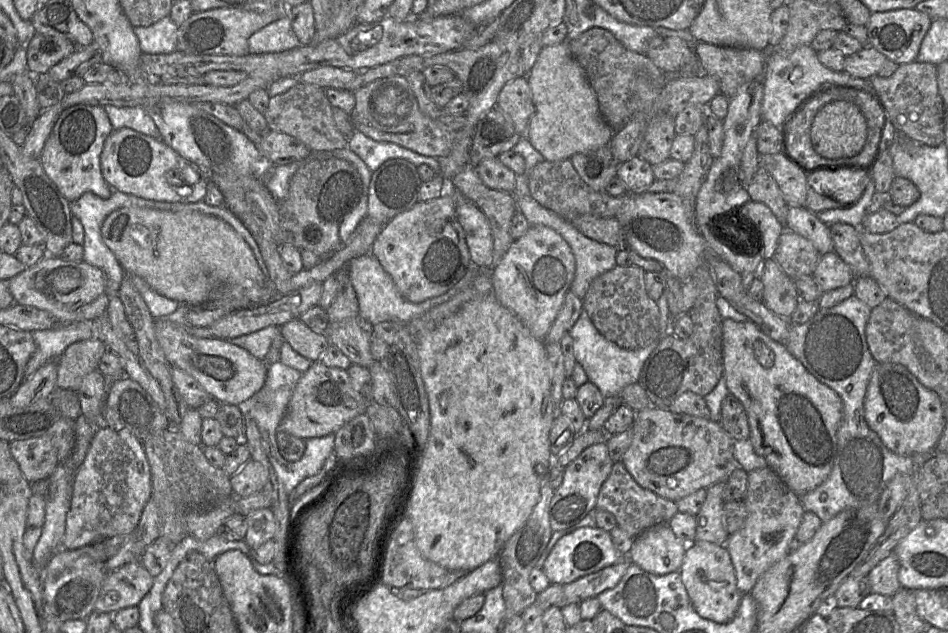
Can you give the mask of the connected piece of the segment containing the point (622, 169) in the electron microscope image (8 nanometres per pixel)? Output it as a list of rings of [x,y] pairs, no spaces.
[[[639,156],[620,164],[616,176],[624,183],[627,192],[634,194],[648,191],[655,181],[652,165]]]

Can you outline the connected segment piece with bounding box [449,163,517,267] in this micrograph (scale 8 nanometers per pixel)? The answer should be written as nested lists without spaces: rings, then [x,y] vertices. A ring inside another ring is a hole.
[[[471,163],[450,179],[449,188],[461,193],[485,214],[493,237],[492,267],[495,267],[514,241],[509,230],[511,219],[517,211],[515,196],[487,187]]]

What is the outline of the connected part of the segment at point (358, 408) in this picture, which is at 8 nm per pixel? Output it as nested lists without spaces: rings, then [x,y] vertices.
[[[313,362],[296,384],[280,428],[303,440],[334,434],[344,424],[365,413],[368,403],[344,369]]]

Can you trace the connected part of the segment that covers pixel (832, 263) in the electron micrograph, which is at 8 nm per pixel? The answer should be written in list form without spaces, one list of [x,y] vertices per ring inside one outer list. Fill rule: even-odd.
[[[830,252],[820,256],[813,278],[822,293],[826,293],[853,283],[856,276],[848,264],[836,253]]]

